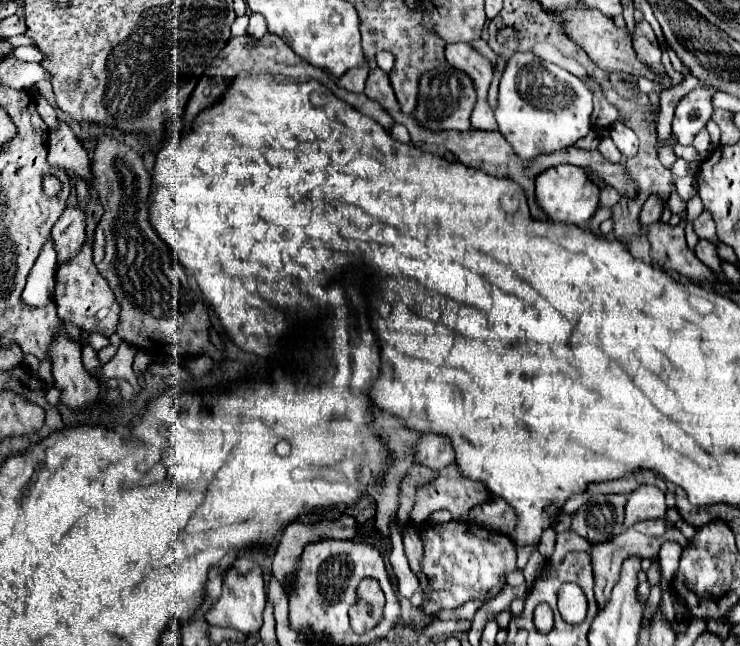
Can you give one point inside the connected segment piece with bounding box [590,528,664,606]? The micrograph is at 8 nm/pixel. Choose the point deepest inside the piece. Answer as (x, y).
(607, 557)

